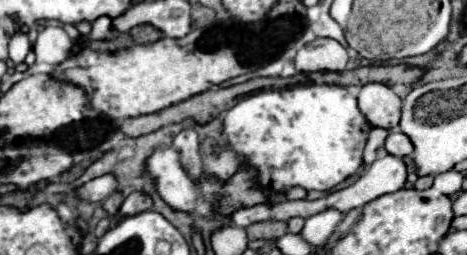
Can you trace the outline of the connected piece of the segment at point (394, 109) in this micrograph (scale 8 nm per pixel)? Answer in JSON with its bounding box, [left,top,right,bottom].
[358,84,402,128]

